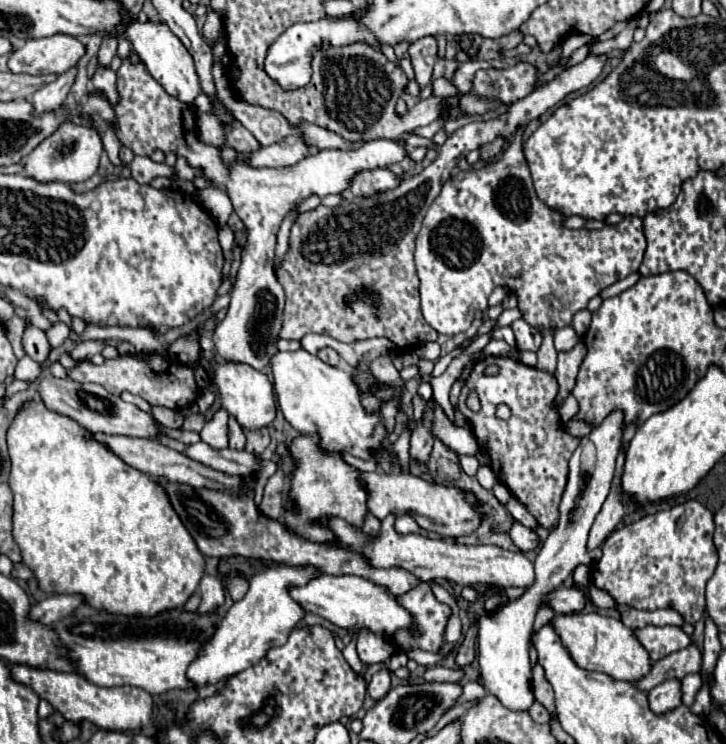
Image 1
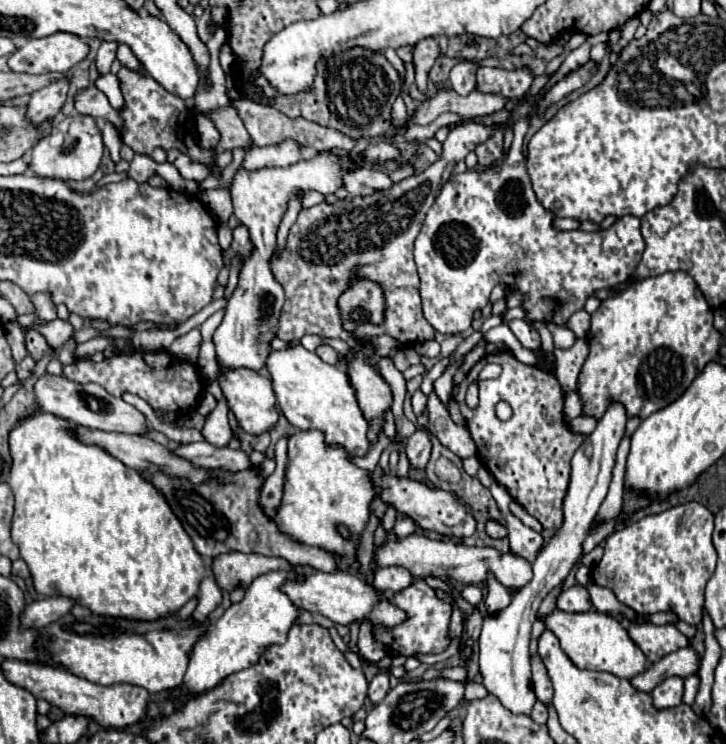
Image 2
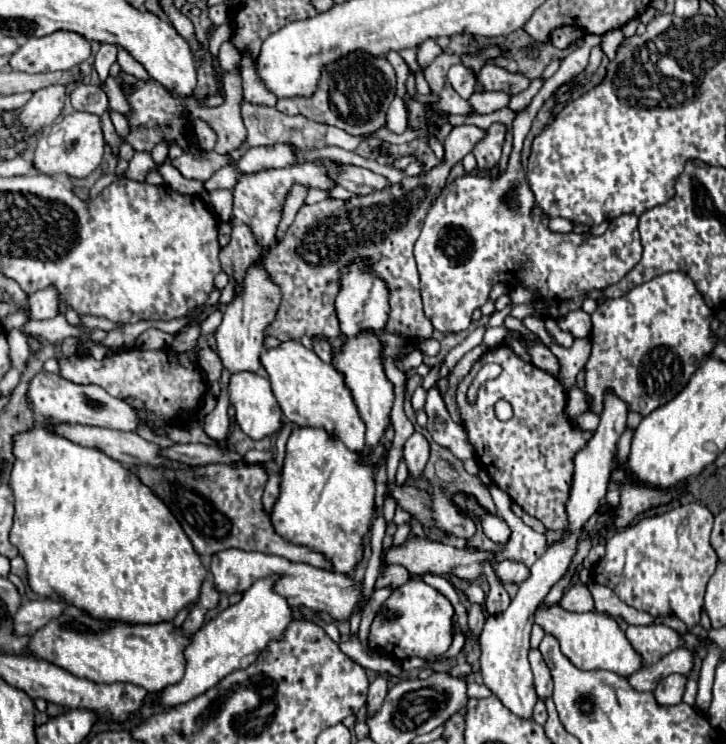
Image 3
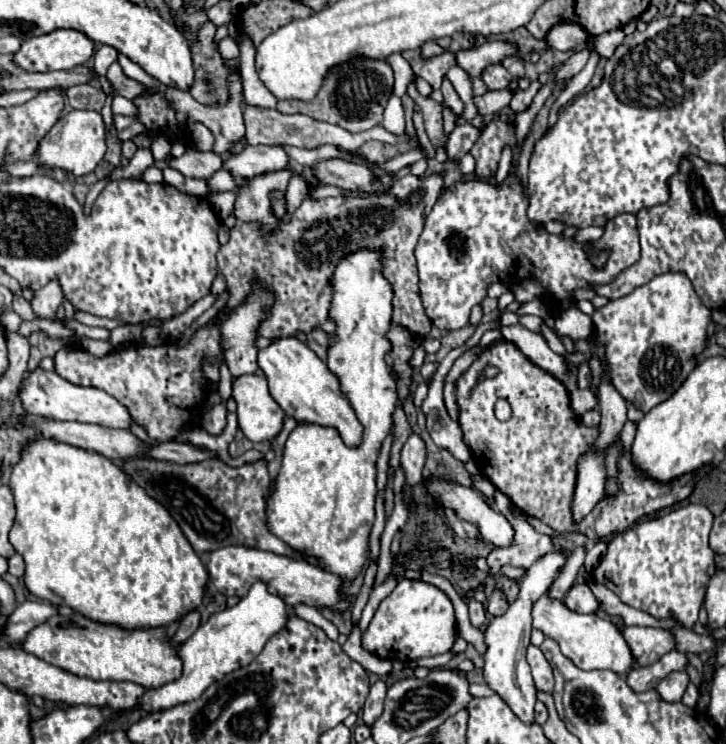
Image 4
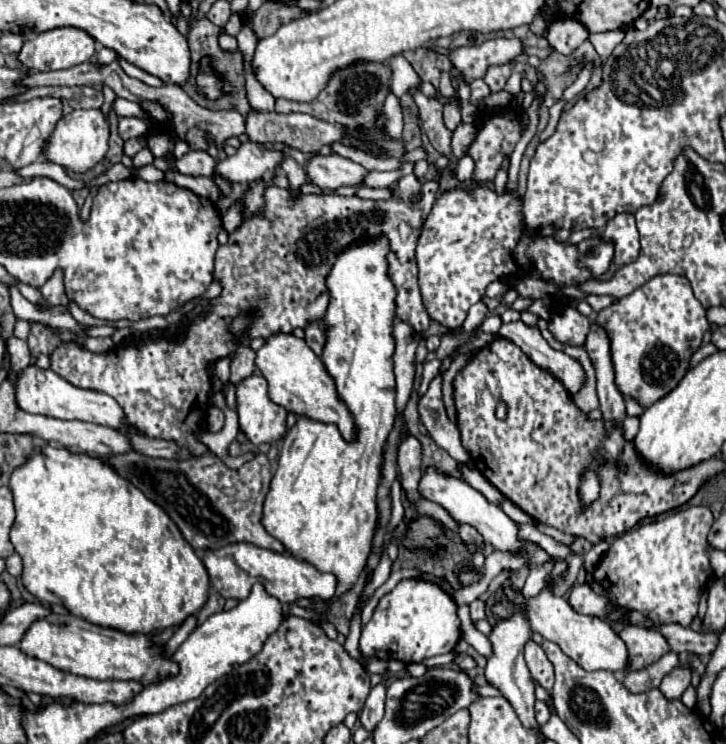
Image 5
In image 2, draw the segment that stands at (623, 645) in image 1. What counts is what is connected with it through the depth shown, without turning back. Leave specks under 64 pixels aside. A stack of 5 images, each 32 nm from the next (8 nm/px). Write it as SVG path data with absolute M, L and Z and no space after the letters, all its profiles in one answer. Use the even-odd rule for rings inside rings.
M554 608L552 614L544 616L544 626L546 630L556 634L564 654L582 670L606 670L626 680L646 670L646 656L642 654L642 650L634 646L634 642L628 638L628 632L620 626L620 622L608 614L570 614Z

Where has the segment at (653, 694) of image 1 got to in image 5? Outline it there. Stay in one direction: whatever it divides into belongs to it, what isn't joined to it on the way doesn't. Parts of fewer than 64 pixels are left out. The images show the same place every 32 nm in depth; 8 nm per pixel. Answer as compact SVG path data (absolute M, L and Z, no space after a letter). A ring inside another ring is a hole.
M678 666L674 668L660 684L660 690L664 692L666 698L674 700L680 698L682 692L690 686L690 678L692 678L692 670L688 666Z

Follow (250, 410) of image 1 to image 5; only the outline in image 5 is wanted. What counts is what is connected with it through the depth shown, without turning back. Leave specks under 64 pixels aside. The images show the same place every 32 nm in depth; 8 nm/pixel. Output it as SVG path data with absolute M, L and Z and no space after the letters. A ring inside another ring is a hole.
M256 374L236 386L240 430L252 444L276 444L286 434L286 410L268 398L268 382Z

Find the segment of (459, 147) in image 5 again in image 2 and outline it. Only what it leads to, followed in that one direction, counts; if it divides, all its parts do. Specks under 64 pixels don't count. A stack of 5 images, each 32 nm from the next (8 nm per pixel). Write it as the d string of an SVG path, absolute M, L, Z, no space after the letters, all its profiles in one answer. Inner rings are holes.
M474 122L460 124L450 130L442 156L428 170L404 178L390 186L390 190L380 190L372 196L352 196L350 200L338 200L336 204L320 202L312 208L302 208L298 220L290 228L286 248L274 252L274 258L270 258L270 270L282 284L286 296L276 336L284 342L298 342L304 334L340 338L346 342L354 338L374 338L378 334L390 334L402 344L432 340L434 328L422 314L418 294L418 272L412 256L414 240L428 208L440 194L442 184L448 182L456 162L466 158L466 154L470 154L480 142L488 140L490 134L492 126L480 126ZM238 224L232 232L232 244L228 250L222 252L222 258L224 258L224 266L230 268L230 262L232 258L238 258L238 268L242 268L242 262L246 262L246 258L250 256L250 234L246 230L246 226ZM354 276L376 280L384 288L384 324L374 326L362 322L354 332L342 328L338 298Z

